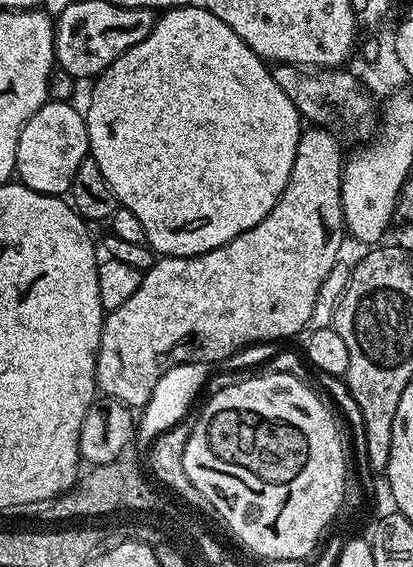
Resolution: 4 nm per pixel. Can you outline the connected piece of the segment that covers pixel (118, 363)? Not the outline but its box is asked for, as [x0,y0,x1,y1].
[94,125,344,409]

